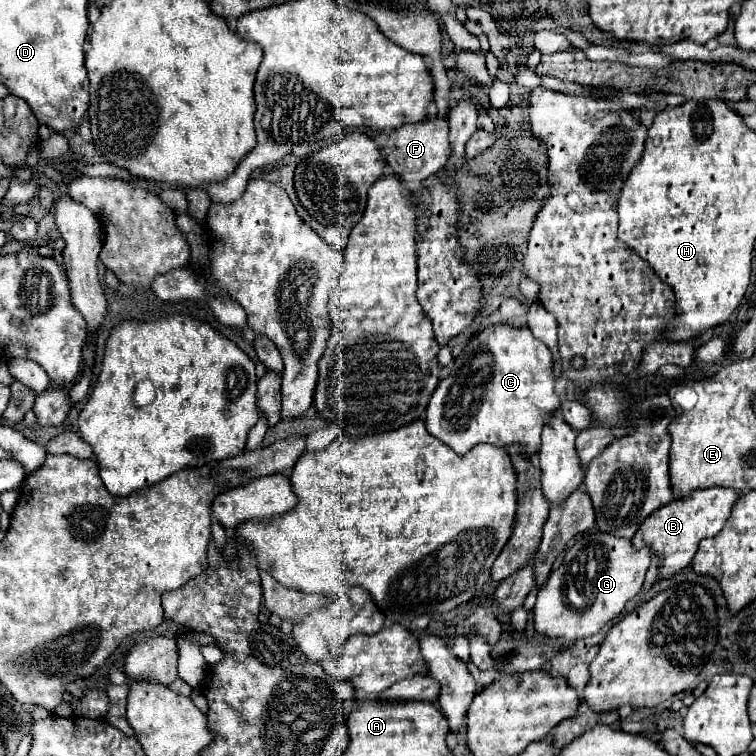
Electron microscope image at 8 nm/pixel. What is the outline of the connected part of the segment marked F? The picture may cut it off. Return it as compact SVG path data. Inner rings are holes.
M431 117L421 123L407 123L395 131L391 131L389 141L385 145L385 159L389 167L405 181L405 183L417 183L427 179L429 175L437 173L445 167L445 163L451 157L451 143L447 139L449 121L445 117Z

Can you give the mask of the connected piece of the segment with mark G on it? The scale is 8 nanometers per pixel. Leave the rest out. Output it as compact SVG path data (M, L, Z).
M603 531L581 535L567 549L559 569L549 575L547 583L537 593L533 609L535 629L549 637L563 637L567 643L595 635L639 593L647 569L649 547L635 551L631 539L619 539Z

